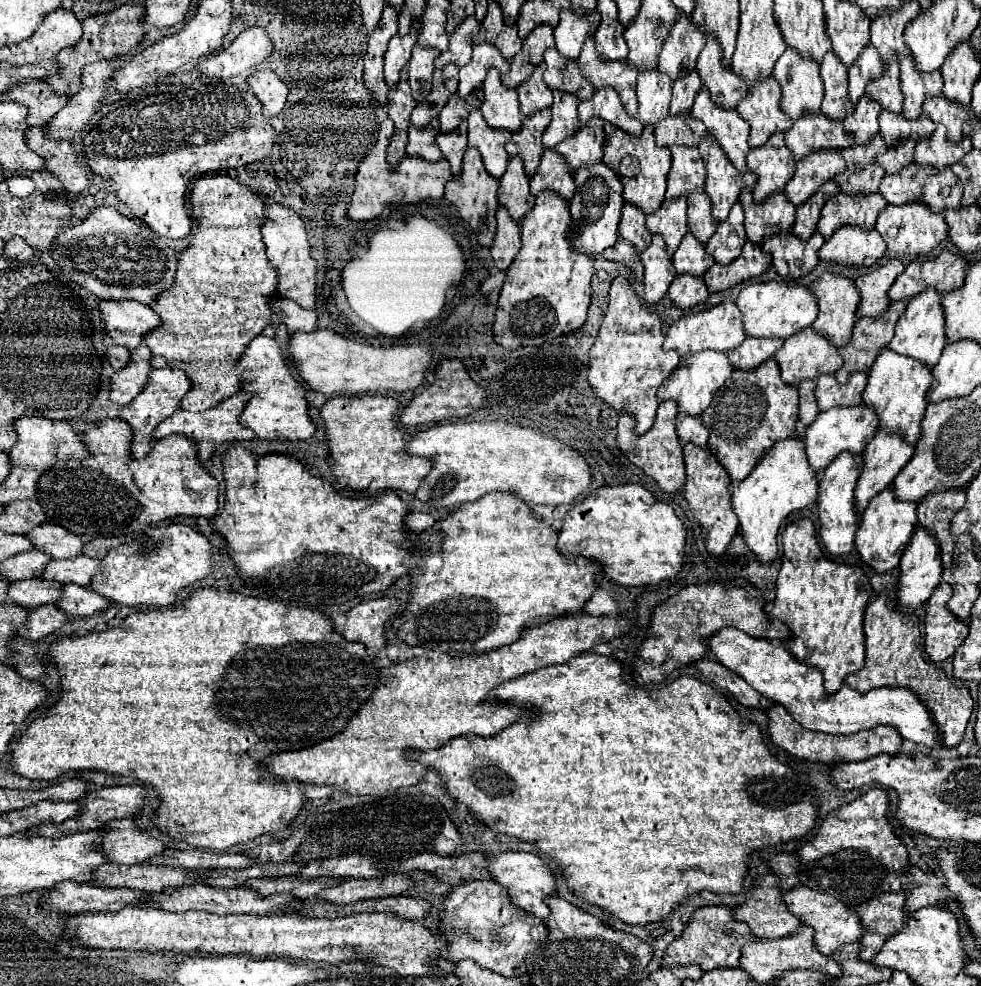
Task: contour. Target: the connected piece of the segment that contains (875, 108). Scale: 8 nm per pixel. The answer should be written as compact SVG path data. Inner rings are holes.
M865 94L863 100L855 104L853 114L843 120L847 134L853 134L859 144L865 144L873 134L879 132L879 124L877 124L879 112L881 112L879 104L875 104L875 100L867 100L867 94Z

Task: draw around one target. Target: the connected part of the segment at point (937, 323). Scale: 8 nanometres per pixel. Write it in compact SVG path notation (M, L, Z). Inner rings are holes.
M929 286L929 288L925 288L925 292L911 298L911 302L907 304L907 310L897 320L895 338L889 342L891 350L895 350L903 356L911 356L911 358L917 358L921 362L927 362L927 366L937 364L937 360L939 360L939 356L947 344L945 314L943 314L943 306L941 306L941 296L943 294L939 294L939 290Z

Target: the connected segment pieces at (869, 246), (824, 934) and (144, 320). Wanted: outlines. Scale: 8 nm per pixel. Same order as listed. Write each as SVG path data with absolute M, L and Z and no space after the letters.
M843 226L819 250L821 260L833 260L849 266L871 266L885 254L883 238L877 230L863 230L859 226Z
M799 886L787 894L783 894L783 900L787 904L787 908L799 916L805 924L815 928L815 946L819 948L819 952L833 956L843 944L851 944L851 942L859 942L863 938L865 926L859 920L857 912L853 912L849 906L845 906L843 902L835 900L833 896L827 896L819 890L807 888L807 886Z
M121 300L121 302L101 302L99 310L103 312L105 332L119 344L129 350L143 344L143 336L151 332L151 328L159 326L159 316L151 306Z

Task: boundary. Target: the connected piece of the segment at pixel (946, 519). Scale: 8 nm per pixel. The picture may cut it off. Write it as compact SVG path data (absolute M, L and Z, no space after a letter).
M959 488L959 492L931 492L931 496L925 496L917 508L919 526L935 534L945 568L951 566L955 546L955 536L951 534L951 518L965 504L965 500L965 488Z

